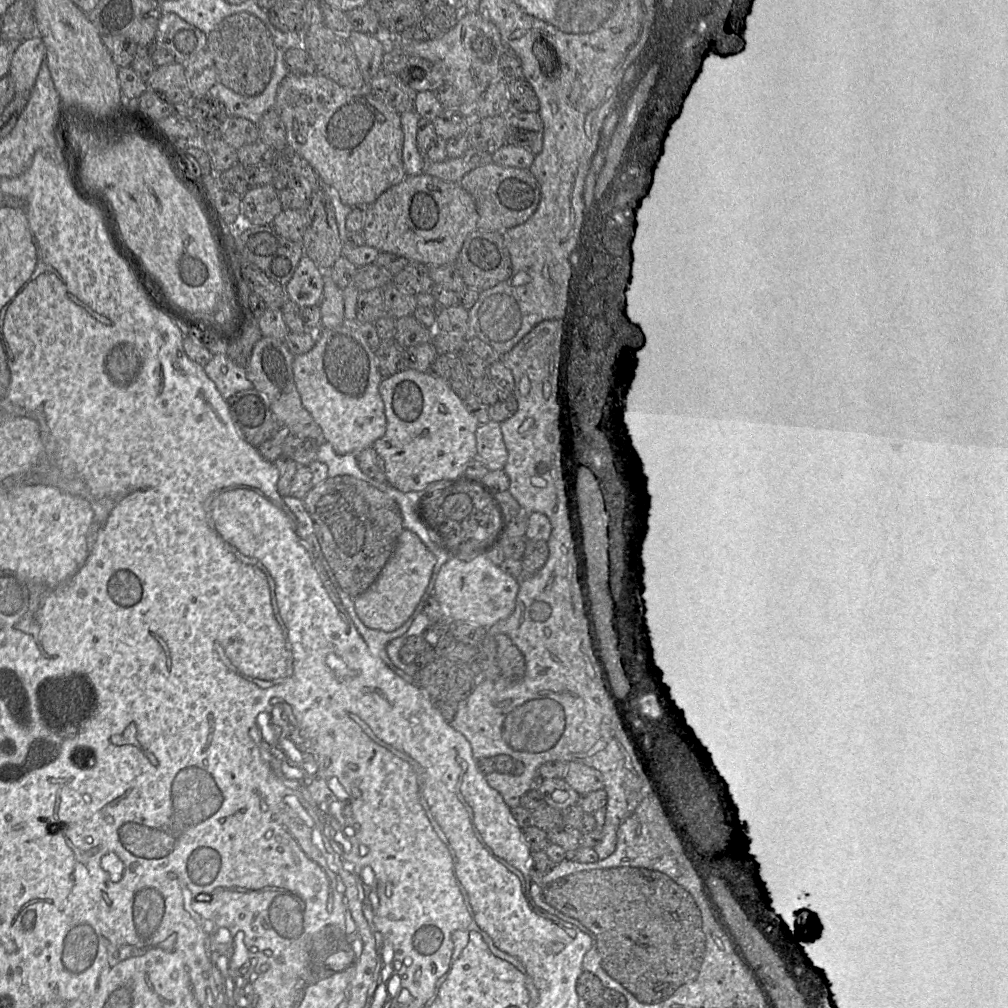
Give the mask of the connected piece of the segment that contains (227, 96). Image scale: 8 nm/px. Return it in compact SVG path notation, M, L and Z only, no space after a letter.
M276 47L276 60L270 82L260 94L243 96L216 82L209 89L208 95L218 99L225 106L228 117L241 117L258 124L268 110L274 109L278 85L289 73L284 61L285 50Z

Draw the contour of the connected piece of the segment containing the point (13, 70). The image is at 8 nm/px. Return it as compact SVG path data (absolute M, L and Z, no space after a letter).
M39 35L22 41L16 47L8 72L14 82L15 93L31 91L44 58L45 45Z

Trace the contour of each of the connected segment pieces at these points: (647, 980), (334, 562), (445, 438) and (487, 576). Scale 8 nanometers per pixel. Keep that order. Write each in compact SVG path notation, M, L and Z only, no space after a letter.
M614 868L578 872L560 877L542 888L543 900L562 914L576 919L589 929L596 940L601 967L616 982L629 991L640 1003L658 1004L667 1000L681 986L693 982L700 971L705 954L705 935L702 916L692 895L663 873L643 868Z
M351 475L328 477L313 486L303 498L304 507L313 521L321 551L342 590L351 598L364 593L378 578L391 557L404 530L401 507L387 493Z
M406 369L384 378L380 394L385 406L386 432L373 444L373 449L383 462L386 481L394 488L414 495L430 481L453 477L465 471L466 465L477 457L476 430L480 424L443 379L430 372Z
M479 556L468 561L447 559L441 566L433 589L433 595L446 610L450 620L463 621L488 628L507 618L514 610L519 590L519 581L492 563L486 556Z

